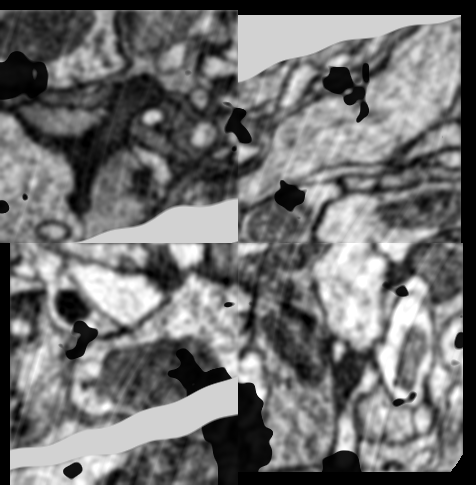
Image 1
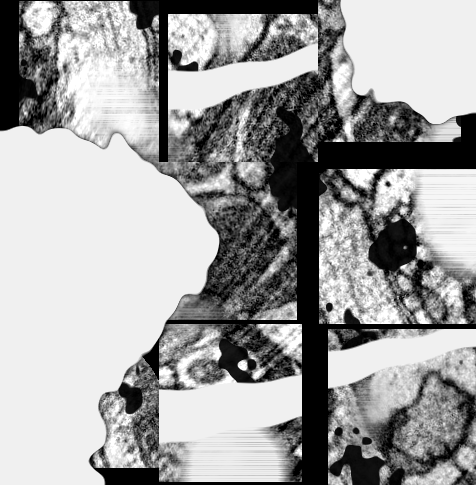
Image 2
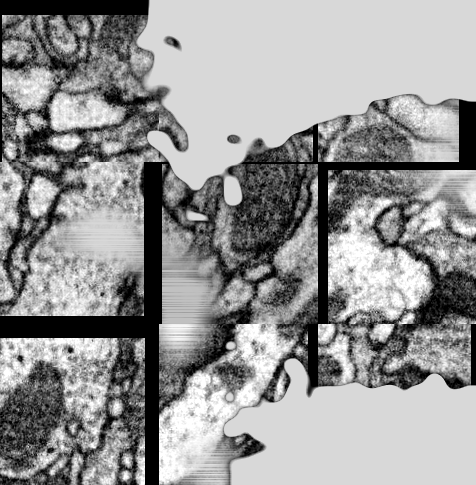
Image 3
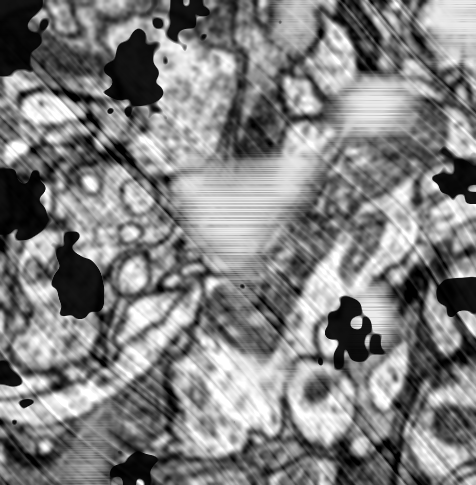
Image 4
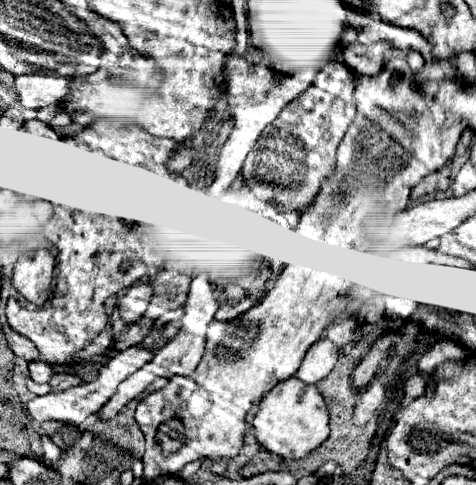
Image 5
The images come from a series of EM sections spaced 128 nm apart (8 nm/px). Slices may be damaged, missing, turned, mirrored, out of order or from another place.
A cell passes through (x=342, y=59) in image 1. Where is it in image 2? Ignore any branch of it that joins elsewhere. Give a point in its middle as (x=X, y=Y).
(x=408, y=286)

